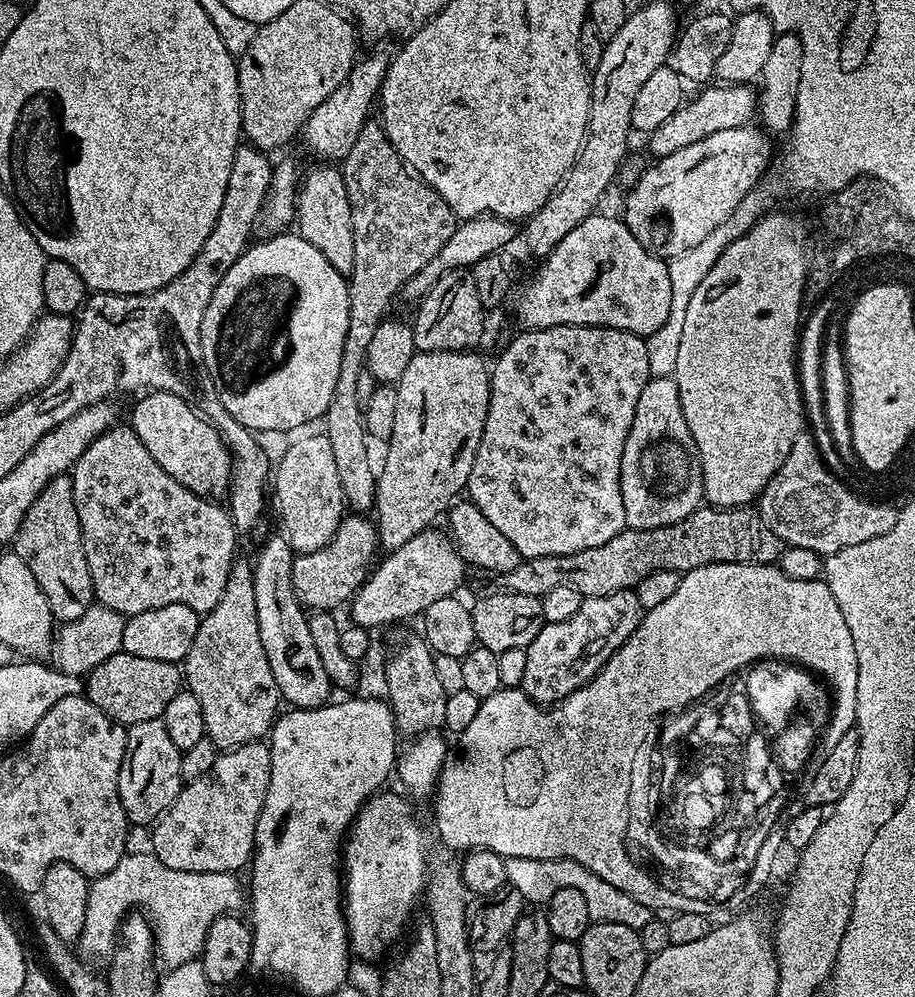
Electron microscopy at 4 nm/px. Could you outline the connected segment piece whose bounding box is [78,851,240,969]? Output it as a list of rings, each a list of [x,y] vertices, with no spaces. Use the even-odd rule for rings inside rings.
[[[129,851],[120,859],[118,866],[110,870],[110,874],[95,877],[88,886],[88,901],[86,902],[86,920],[84,929],[80,934],[78,947],[84,952],[109,951],[117,931],[118,923],[129,910],[137,904],[137,909],[143,910],[148,918],[148,924],[152,928],[154,952],[159,963],[165,969],[174,966],[182,966],[182,962],[190,962],[197,959],[203,953],[206,930],[210,930],[210,922],[214,922],[219,916],[232,914],[237,911],[240,904],[240,884],[237,877],[231,872],[187,872],[186,870],[170,870],[162,866],[162,862],[150,858],[147,851]]]

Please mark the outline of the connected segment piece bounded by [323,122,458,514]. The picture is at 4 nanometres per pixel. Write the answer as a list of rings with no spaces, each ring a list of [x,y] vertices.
[[[365,122],[354,146],[350,146],[350,154],[342,161],[346,198],[350,198],[350,222],[354,226],[354,270],[347,277],[348,301],[350,302],[350,322],[346,326],[346,342],[342,346],[342,366],[338,374],[338,383],[334,385],[334,398],[330,398],[330,406],[324,411],[324,435],[330,442],[334,463],[338,470],[338,482],[342,482],[342,494],[345,505],[353,513],[368,514],[376,503],[377,469],[372,469],[372,456],[368,453],[370,437],[364,426],[364,410],[358,406],[358,378],[366,371],[366,350],[370,350],[370,341],[374,338],[374,330],[386,319],[388,307],[395,296],[401,295],[406,281],[414,278],[430,258],[450,242],[450,234],[454,234],[458,218],[450,210],[448,203],[431,188],[425,180],[413,174],[408,165],[401,160],[394,146],[388,141],[383,127],[376,122]]]

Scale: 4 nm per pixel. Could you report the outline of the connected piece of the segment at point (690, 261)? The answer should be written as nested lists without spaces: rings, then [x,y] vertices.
[[[765,174],[760,177],[759,183],[755,185],[736,205],[735,209],[724,222],[719,224],[707,237],[702,238],[695,246],[676,256],[669,257],[667,261],[668,273],[670,274],[671,298],[670,313],[661,329],[645,339],[647,346],[647,357],[649,359],[649,375],[656,379],[658,377],[671,377],[677,368],[678,349],[681,341],[682,325],[686,318],[686,309],[689,306],[690,298],[693,297],[698,285],[703,278],[713,269],[714,263],[729,248],[734,241],[745,235],[744,228],[748,229],[753,218],[759,217],[761,210],[767,205],[777,203],[779,197],[780,183],[773,174]]]

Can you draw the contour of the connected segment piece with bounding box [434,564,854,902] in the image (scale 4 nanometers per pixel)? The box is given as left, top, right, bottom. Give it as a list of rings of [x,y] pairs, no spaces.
[[[707,564],[698,566],[698,570],[683,573],[674,595],[666,598],[662,606],[647,609],[638,630],[634,630],[631,638],[608,659],[598,675],[588,684],[574,690],[574,694],[570,694],[559,704],[548,707],[538,705],[520,688],[501,688],[490,698],[480,701],[480,709],[474,717],[474,722],[470,722],[470,726],[466,726],[466,730],[459,733],[460,757],[456,761],[453,759],[445,763],[444,771],[441,772],[434,789],[437,830],[444,835],[445,842],[452,848],[485,848],[505,858],[573,860],[586,866],[586,870],[598,874],[598,878],[606,878],[610,886],[618,886],[618,890],[622,890],[622,894],[630,894],[630,898],[634,898],[634,894],[640,894],[648,900],[660,902],[658,892],[634,882],[634,878],[630,876],[630,868],[636,868],[641,862],[635,855],[628,853],[630,844],[622,833],[622,808],[618,804],[618,783],[628,771],[630,750],[636,749],[636,744],[640,744],[640,740],[644,740],[644,736],[652,732],[652,724],[648,724],[648,720],[652,720],[656,712],[664,712],[664,708],[676,708],[676,704],[692,700],[692,696],[697,696],[700,700],[704,688],[708,688],[712,680],[720,680],[720,676],[724,676],[728,668],[736,668],[736,664],[744,664],[744,660],[752,660],[752,656],[764,656],[764,652],[784,652],[784,656],[800,656],[800,660],[808,660],[808,664],[824,668],[834,662],[834,656],[854,654],[854,638],[850,634],[850,626],[846,626],[846,618],[842,610],[838,610],[838,602],[834,594],[830,594],[830,586],[825,584],[823,579],[799,580],[796,576],[787,576],[776,564]]]

